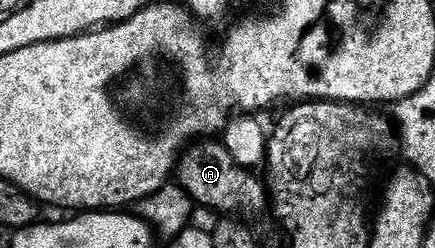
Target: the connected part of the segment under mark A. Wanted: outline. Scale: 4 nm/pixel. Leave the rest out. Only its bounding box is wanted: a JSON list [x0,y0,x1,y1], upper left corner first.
[177,141,269,217]

